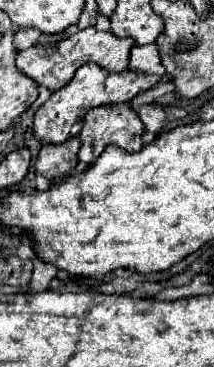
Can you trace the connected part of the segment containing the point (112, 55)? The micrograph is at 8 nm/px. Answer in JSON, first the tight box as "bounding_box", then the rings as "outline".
{"bounding_box":[17,28,133,90],"outline":[[[85,28],[79,34],[73,34],[57,42],[55,46],[35,44],[27,50],[21,50],[17,54],[17,70],[29,76],[31,80],[35,80],[39,86],[45,86],[49,90],[59,90],[73,78],[77,68],[81,68],[87,62],[95,62],[107,72],[123,72],[129,62],[131,46],[133,46],[131,38],[115,38],[111,32],[99,32],[95,28]]]}

